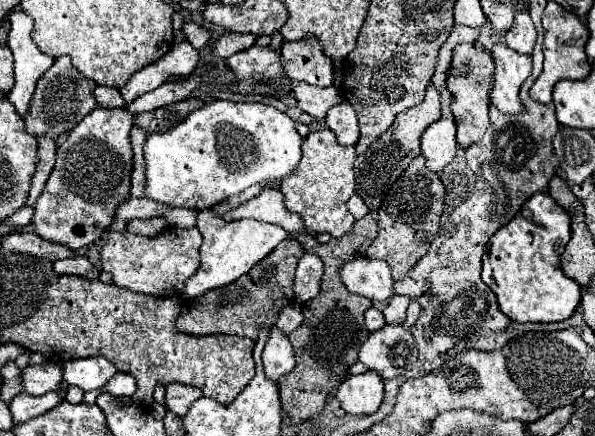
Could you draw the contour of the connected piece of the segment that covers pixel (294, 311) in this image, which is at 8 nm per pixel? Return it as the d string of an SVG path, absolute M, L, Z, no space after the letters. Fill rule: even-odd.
M288 305L288 307L284 307L284 311L280 311L278 321L276 321L276 327L284 335L290 335L302 321L304 321L304 315L300 311L300 305Z

